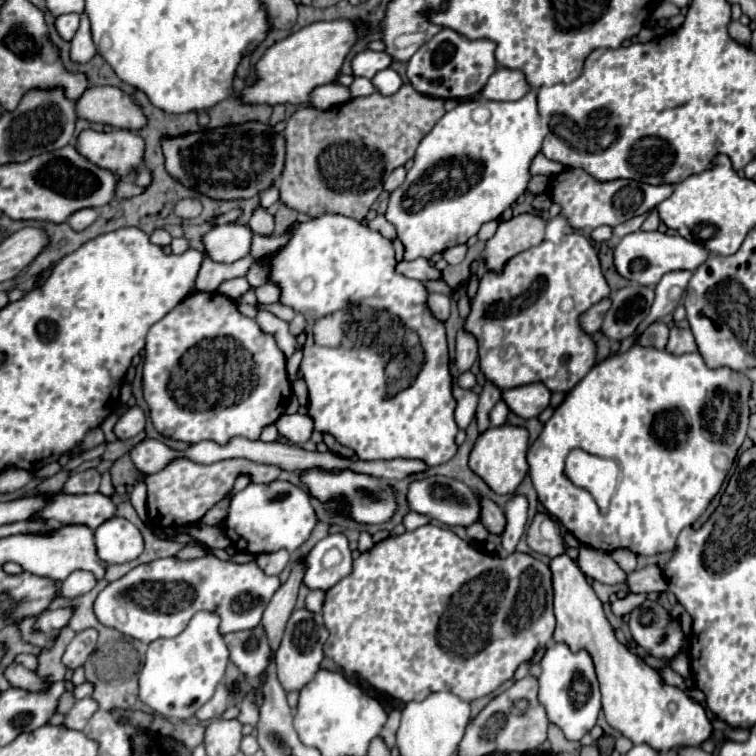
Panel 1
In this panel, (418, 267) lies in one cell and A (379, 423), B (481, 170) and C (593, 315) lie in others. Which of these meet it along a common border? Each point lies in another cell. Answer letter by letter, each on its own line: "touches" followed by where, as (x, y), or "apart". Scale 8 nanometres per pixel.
A: touches (407, 276)
B: touches (416, 258)
C: apart

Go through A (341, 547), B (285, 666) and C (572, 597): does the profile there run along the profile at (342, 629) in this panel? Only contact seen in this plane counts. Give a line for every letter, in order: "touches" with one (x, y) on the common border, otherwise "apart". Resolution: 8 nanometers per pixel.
A: touches (343, 577)
B: touches (327, 630)
C: touches (552, 602)

